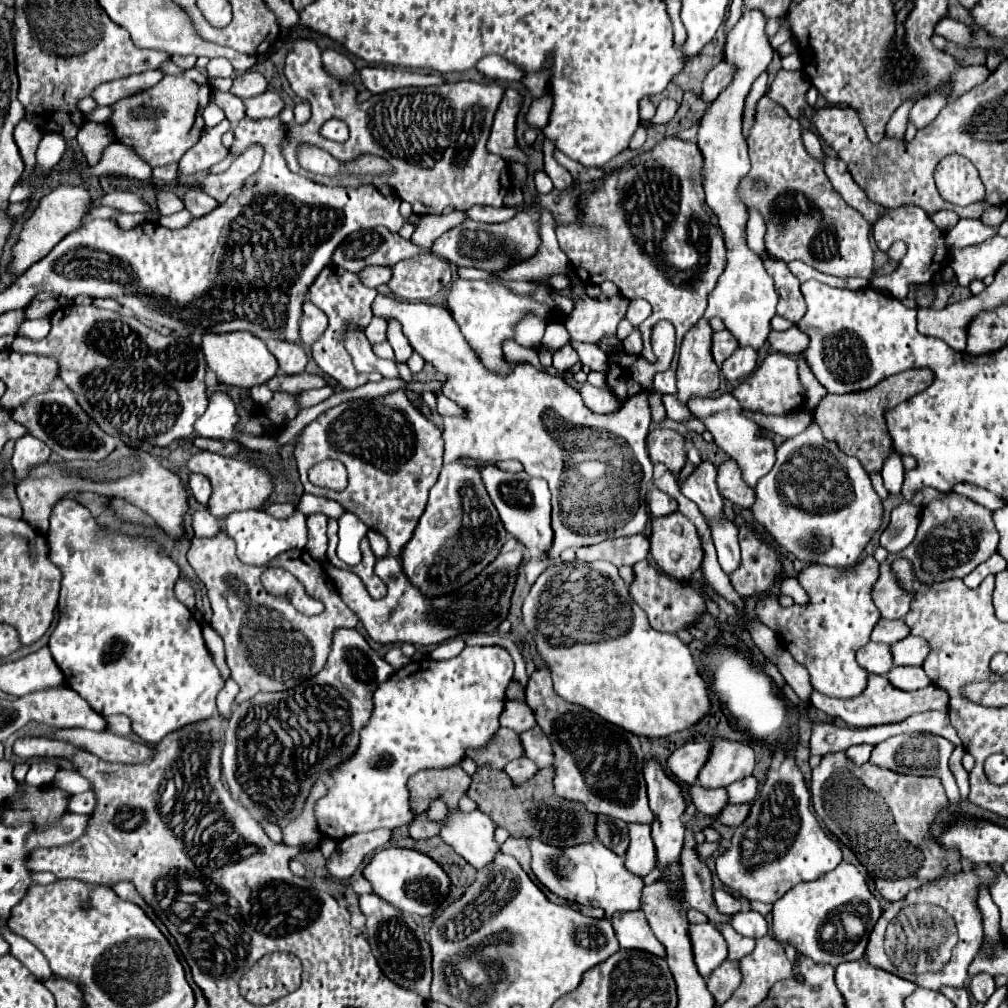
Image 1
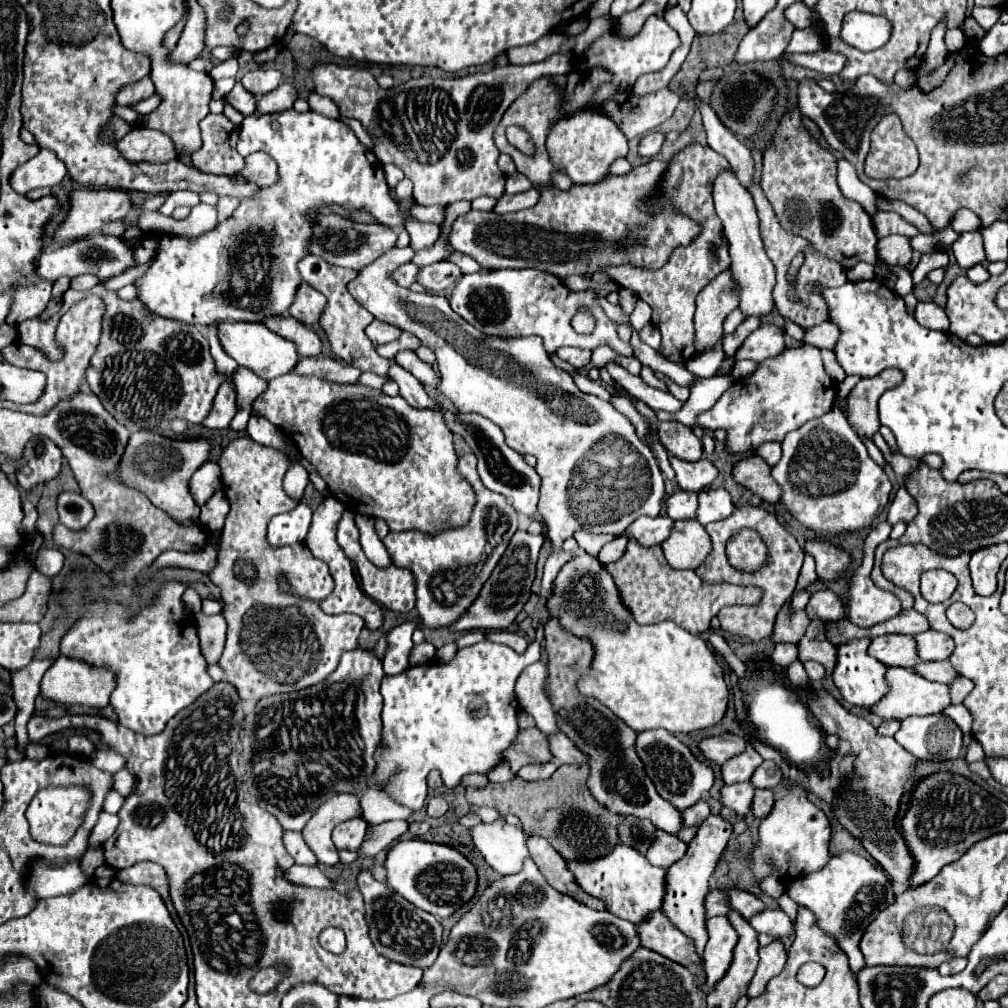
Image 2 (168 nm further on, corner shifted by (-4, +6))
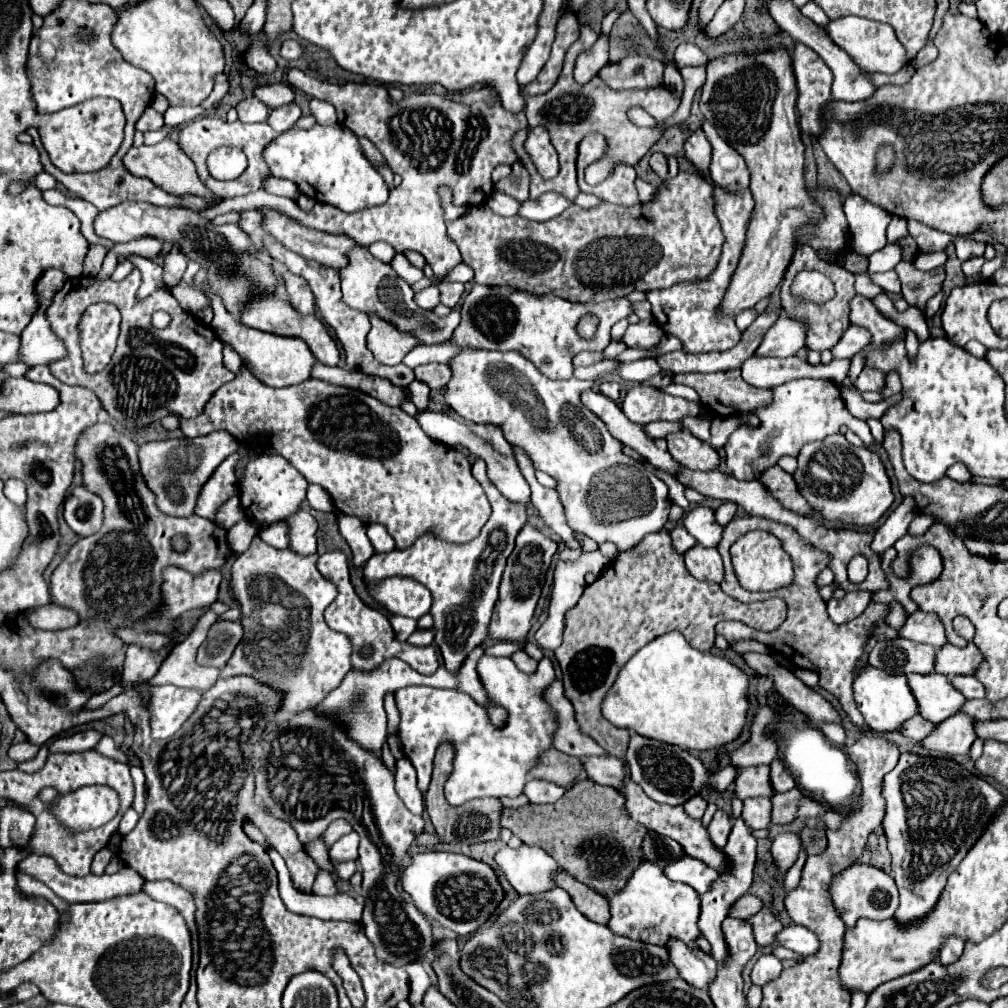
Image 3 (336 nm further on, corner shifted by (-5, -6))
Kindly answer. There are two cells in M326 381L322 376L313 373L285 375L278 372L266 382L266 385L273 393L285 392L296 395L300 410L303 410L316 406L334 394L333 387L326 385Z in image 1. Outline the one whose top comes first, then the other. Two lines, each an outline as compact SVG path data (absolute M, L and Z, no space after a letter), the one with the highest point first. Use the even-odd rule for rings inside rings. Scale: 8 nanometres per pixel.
M278 372L266 382L271 392L285 392L292 395L299 395L312 389L319 389L326 386L326 379L313 373L301 373L293 375L285 375Z
M330 385L323 386L319 389L312 389L306 392L302 392L297 395L296 401L300 410L310 408L311 406L316 406L320 402L327 400L330 396L334 394L334 389Z

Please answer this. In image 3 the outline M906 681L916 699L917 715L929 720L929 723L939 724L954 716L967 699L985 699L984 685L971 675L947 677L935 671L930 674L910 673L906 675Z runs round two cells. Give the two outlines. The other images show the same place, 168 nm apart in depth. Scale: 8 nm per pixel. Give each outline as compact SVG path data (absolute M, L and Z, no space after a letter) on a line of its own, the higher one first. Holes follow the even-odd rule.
M910 673L906 675L908 686L917 703L917 715L939 724L959 712L964 701L962 693L949 684L949 677L937 674Z
M971 675L949 677L949 684L967 699L985 699L985 688Z

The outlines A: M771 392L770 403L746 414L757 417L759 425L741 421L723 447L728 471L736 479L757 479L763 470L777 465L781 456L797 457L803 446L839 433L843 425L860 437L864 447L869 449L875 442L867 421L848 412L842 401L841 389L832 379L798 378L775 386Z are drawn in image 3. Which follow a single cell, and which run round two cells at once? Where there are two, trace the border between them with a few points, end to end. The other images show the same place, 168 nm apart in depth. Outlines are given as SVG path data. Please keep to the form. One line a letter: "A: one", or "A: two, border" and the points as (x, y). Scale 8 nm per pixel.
A: one

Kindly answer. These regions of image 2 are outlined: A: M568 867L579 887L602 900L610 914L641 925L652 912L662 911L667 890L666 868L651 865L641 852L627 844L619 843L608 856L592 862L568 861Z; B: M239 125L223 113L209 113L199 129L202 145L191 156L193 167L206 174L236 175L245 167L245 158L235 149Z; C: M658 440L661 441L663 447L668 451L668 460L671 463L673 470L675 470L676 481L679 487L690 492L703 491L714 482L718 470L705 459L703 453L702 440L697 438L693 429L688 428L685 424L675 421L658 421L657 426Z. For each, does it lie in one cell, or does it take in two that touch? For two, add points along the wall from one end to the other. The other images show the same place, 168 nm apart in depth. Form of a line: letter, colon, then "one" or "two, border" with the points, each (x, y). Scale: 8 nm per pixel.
A: one
B: one
C: two, border (668, 453), (670, 452), (687, 461), (704, 458)

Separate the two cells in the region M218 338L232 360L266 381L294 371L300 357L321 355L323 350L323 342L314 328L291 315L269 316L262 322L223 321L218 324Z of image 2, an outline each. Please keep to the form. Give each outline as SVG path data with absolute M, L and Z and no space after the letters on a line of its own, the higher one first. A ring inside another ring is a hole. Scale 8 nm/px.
M275 315L264 319L269 330L283 336L283 339L291 340L296 344L300 357L314 357L322 354L323 342L314 328L307 326L293 318L291 315Z
M220 322L218 324L218 338L224 352L232 360L235 360L238 365L252 370L255 375L266 381L294 371L300 360L296 344L269 330L262 322Z

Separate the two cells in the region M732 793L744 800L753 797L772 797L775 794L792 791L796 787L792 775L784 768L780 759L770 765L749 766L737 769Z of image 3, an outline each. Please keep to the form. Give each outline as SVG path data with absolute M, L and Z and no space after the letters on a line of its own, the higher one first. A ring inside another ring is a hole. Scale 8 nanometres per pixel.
M780 759L773 760L769 765L769 768L769 780L773 790L773 795L792 791L792 789L796 787L792 775L788 772L788 769L784 768Z
M769 765L749 766L737 769L737 776L733 780L732 793L744 800L753 797L772 797L773 790L769 780Z

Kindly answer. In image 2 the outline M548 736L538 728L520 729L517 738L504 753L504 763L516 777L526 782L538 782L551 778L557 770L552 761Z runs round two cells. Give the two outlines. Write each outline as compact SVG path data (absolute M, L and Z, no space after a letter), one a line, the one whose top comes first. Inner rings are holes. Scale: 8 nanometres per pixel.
M538 728L520 729L517 738L504 753L504 763L508 763L513 774L528 764L546 764L553 760L548 736Z
M553 761L546 764L528 764L521 767L516 777L522 778L526 782L538 782L551 778L555 770L557 770L557 766Z

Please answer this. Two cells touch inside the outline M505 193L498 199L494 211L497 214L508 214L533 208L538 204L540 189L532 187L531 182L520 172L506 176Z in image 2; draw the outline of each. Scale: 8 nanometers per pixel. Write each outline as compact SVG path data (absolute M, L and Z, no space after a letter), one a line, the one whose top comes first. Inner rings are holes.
M514 172L506 176L505 193L518 193L522 190L531 189L531 182L520 172Z
M535 187L514 194L510 192L503 193L500 199L498 199L494 211L497 214L508 214L533 208L538 204L540 197L540 189L535 189Z

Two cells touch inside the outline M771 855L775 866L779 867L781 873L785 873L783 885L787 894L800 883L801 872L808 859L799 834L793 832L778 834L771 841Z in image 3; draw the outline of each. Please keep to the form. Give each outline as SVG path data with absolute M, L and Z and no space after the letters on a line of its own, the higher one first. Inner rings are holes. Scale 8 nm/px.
M789 832L778 834L771 841L771 855L775 866L779 867L781 873L788 872L788 869L796 862L801 845L799 834Z
M803 843L800 845L800 851L796 862L788 869L788 872L785 873L785 879L783 885L785 887L785 893L789 893L793 888L797 887L799 881L801 880L801 872L804 869L803 867L806 864L808 859L808 854L806 854L805 847Z

